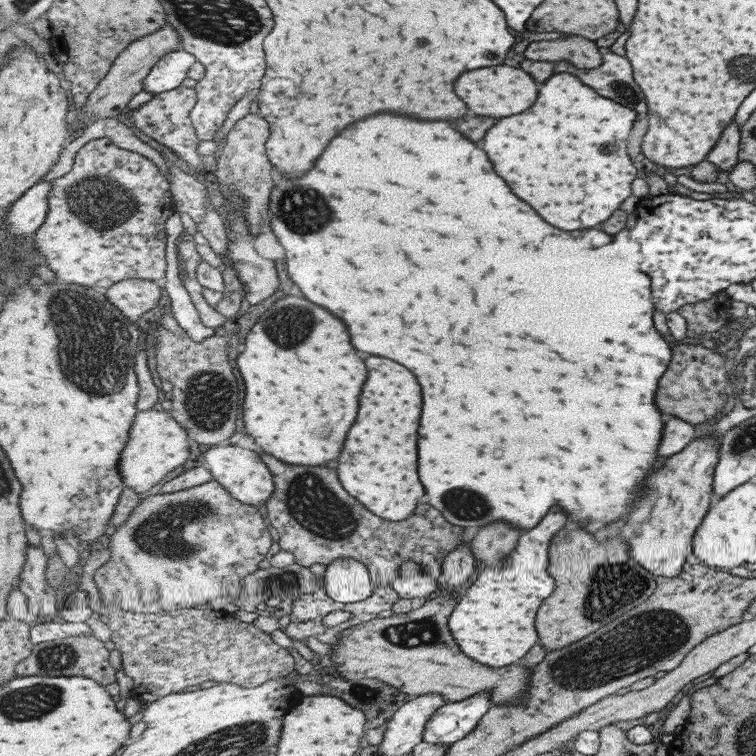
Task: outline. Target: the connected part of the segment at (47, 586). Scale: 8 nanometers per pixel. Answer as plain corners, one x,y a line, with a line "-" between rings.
29,546
27,562
21,574
21,591
28,601
29,613
49,617
58,613
57,590
47,579
48,557
42,548

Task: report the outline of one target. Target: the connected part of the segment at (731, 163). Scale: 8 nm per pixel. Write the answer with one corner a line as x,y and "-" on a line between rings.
731,122
721,138
719,138
719,144
710,150
705,160
718,169
718,171
726,171
729,173
737,164
737,152
738,152
738,141
740,138
739,128

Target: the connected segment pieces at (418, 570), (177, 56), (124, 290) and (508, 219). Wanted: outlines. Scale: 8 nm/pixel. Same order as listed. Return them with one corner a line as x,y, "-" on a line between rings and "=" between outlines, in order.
409,560
399,568
399,578
392,584
400,598
418,604
425,602
428,596
440,588
438,580
427,576
423,566
415,560
=
183,48
167,53
147,75
144,90
156,95
178,89
183,84
183,80
189,76
197,60
194,54
=
127,279
110,286
105,292
109,300
133,322
161,304
161,284
151,280
=
377,114
375,118
361,120
355,126
351,126
351,130
345,130
343,134
339,134
339,138
335,138
335,142
331,142
327,154
323,154
323,158
319,160
319,166
315,166
315,170
311,170
311,174
307,174
307,178
283,180
281,184
275,185
273,192
271,192
269,212
271,214
270,226
275,230
277,236
281,238
281,244
287,248
287,256
289,256
287,264
289,264
291,278
301,286
303,294
311,302
315,302
319,306
325,306
333,314
339,314
339,318
343,318
343,322
347,322
349,330
359,330
359,332
351,332
351,336
355,338
355,348
357,350
403,362
405,366
411,366
411,370
415,370
415,374
419,374
419,380
423,382
423,398
425,398
423,422
421,422
421,430
419,430
419,474
423,478
423,484
427,486
427,494
431,498
429,502
433,506
439,506
439,510
443,510
443,514
447,514
446,518
449,522
465,528
469,528
469,526
481,528
491,524
491,522
499,522
501,520
501,522
507,522
507,524
526,532
533,530
535,526
539,526
539,522
545,518
545,514
553,506
561,506
573,518
573,522
579,522
579,524
617,522
623,516
633,512
635,502
639,502
643,490
647,488
647,478
653,476
653,472
655,472
657,446
659,446
661,432
663,432
663,416
661,416
661,412
655,406
655,390
657,390
657,382
659,382
661,374
665,372
665,368
667,368
669,360
671,360
671,350
669,350
667,342
659,336
659,332
655,330
655,322
653,322
655,305
651,301
654,291
651,277
645,271
639,269
637,263
629,264
627,262
627,266
615,264
613,270
611,270
609,258
605,258
605,253
603,253
603,248
612,240
609,235
594,229
563,232
563,230
551,226
527,202
523,202
519,196
513,194
509,184
493,170
493,164
487,158
487,154
477,144
467,140
463,134
459,134
449,122
425,122
425,120
421,122
421,120
395,116
395,114

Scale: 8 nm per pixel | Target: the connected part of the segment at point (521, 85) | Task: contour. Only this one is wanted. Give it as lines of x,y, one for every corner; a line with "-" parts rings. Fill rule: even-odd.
497,66
497,68
483,68
467,72
459,78
459,96
467,102
467,106
479,116
493,116
493,118
507,118
513,114
521,114
529,110
539,98
539,84
521,68
513,66

